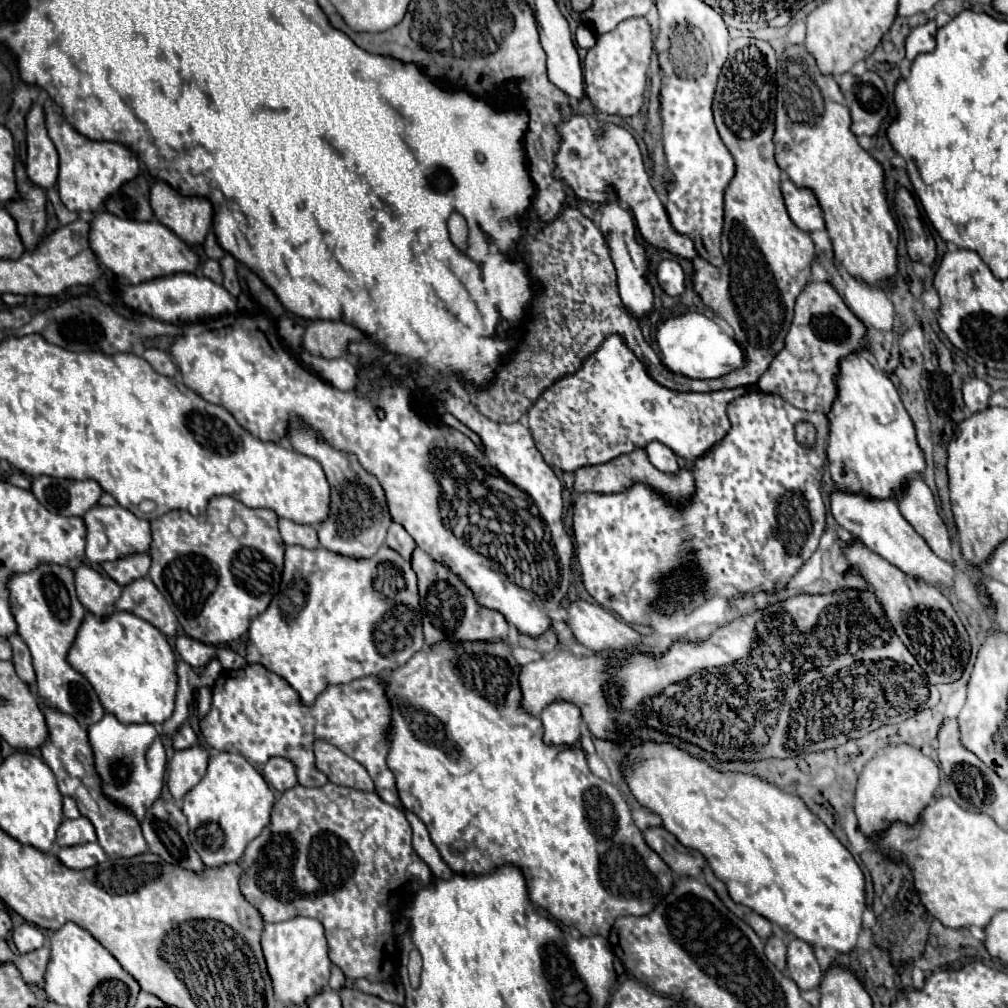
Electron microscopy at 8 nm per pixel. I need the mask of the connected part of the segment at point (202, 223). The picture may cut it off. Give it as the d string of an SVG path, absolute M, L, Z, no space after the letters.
M154 182L150 204L158 222L168 226L188 246L204 242L212 224L212 204L206 198L182 196L166 182Z

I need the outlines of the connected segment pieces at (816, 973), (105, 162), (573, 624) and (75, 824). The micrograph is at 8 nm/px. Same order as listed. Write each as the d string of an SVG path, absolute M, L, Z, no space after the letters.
M794 938L788 944L788 974L800 990L812 990L820 986L822 970L816 962L814 950L800 938Z
M46 100L44 110L46 110L48 136L56 144L56 150L60 156L60 172L58 172L58 184L56 184L60 200L72 212L102 210L104 200L112 196L124 182L132 180L138 174L138 168L140 168L138 156L118 142L94 142L90 138L84 138L64 120L64 116L56 110L52 100Z
M574 600L566 606L566 610L568 616L564 622L572 630L572 636L578 644L586 646L592 652L624 650L628 648L628 642L640 638L636 630L618 620L600 604Z
M80 816L76 820L64 820L56 832L56 846L60 848L86 844L94 840L96 840L96 832L86 816Z

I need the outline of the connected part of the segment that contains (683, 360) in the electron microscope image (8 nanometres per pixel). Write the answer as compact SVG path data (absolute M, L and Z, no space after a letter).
M698 312L664 320L656 332L656 340L662 352L664 366L688 378L700 378L700 380L720 378L732 370L742 368L748 362L746 350L742 350L742 346L738 346L738 342L732 336L728 336L714 320Z

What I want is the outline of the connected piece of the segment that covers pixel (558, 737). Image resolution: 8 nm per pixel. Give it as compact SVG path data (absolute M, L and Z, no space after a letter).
M556 700L548 704L540 720L544 724L544 742L550 746L560 746L560 744L576 744L580 738L580 724L582 724L582 714L578 706L566 700Z

